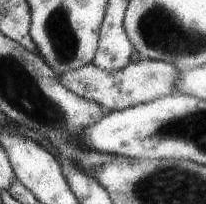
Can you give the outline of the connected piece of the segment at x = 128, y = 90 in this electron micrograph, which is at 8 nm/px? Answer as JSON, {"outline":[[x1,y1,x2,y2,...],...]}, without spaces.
{"outline":[[140,57,139,61,128,62,128,65,116,71,106,71,92,63,86,64,82,68,61,73,58,81,77,96,94,100,102,109,111,112,169,96,173,93,179,71,173,63]]}

